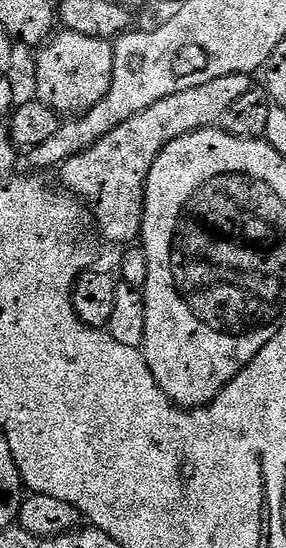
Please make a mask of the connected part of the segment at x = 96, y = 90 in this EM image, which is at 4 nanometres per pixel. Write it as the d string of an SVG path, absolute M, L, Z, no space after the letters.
M58 30L37 49L36 55L37 99L57 114L67 112L70 115L67 117L81 117L92 110L92 106L108 94L108 86L112 86L114 45L109 40Z

